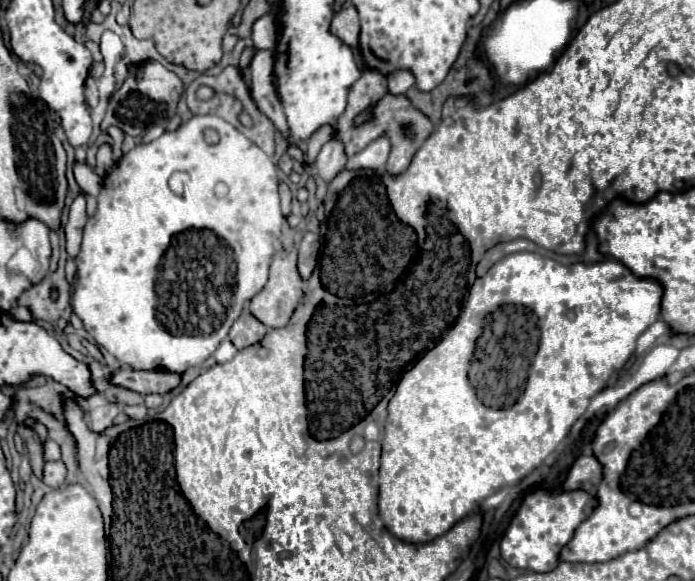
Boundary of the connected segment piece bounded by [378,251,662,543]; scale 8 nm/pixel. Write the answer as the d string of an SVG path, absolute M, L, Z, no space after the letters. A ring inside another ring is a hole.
M520 251L494 263L488 273L478 277L470 287L458 321L442 335L438 345L426 351L420 361L402 375L388 403L378 479L378 515L386 529L402 541L428 543L452 529L498 489L518 485L556 449L574 421L586 411L590 399L606 387L610 375L626 365L634 353L636 339L658 321L660 299L660 283L632 275L630 269L618 261L560 265L544 255ZM498 289L502 289L502 305L526 305L538 313L538 355L530 365L530 377L518 405L500 411L482 409L482 413L466 413L466 389L470 389L470 385L466 385L466 345L470 345L470 353L474 353L474 341L478 333L482 333L482 321L498 307Z

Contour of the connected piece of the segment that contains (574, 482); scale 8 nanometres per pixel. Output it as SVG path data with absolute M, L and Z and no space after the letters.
M582 455L574 461L566 481L564 481L564 489L572 491L572 489L584 489L594 493L594 489L598 487L598 481L602 481L602 465L594 455Z

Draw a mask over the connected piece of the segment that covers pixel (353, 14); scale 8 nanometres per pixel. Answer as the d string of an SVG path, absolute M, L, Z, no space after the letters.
M354 7L342 9L340 13L334 15L330 33L334 33L338 39L342 39L350 47L358 47L358 37L360 37L360 23L358 23L358 11Z

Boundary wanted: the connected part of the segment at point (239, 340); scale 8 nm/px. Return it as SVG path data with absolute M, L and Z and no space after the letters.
M244 311L230 329L230 341L236 349L244 349L248 345L258 343L266 335L268 327L262 325L250 311Z

